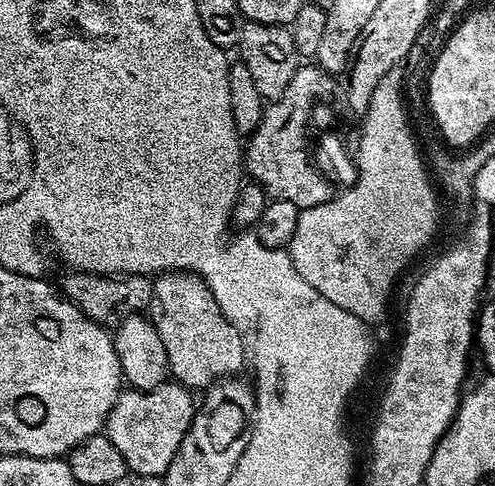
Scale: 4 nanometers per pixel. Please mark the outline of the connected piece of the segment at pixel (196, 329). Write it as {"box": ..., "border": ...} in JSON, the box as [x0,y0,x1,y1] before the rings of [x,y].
{"box":[146,271,246,391],"border":[[[173,271],[161,273],[152,281],[152,298],[146,310],[146,316],[162,338],[162,347],[166,347],[166,359],[171,376],[189,391],[207,390],[209,385],[231,378],[246,365],[246,337],[234,323],[222,315],[222,307],[208,290],[208,285],[197,273]]]}

